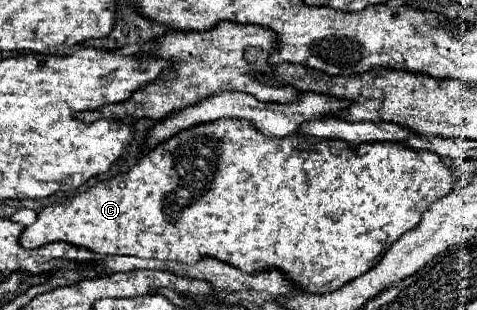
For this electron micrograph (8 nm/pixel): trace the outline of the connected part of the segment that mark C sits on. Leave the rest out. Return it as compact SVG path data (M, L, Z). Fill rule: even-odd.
M217 120L211 124L199 124L195 128L191 128L189 132L183 132L175 138L165 140L163 144L155 146L151 152L147 152L135 166L131 166L127 172L117 174L109 180L99 182L97 186L75 194L71 198L67 198L61 204L55 206L47 206L41 208L37 212L37 220L23 228L19 244L25 246L25 250L33 250L51 242L67 242L73 246L81 246L87 248L95 254L127 254L127 256L139 256L139 258L157 258L157 260L171 260L171 262L183 262L183 264L195 264L201 258L217 258L221 262L227 262L247 274L257 274L257 272L265 272L271 268L281 270L291 284L295 284L299 290L303 288L303 292L309 294L327 294L333 292L341 286L345 286L347 282L355 280L357 276L365 274L369 268L373 268L379 262L379 256L407 230L415 228L421 222L423 212L437 202L439 198L443 198L445 194L449 194L453 190L453 172L443 166L441 158L433 152L427 150L413 150L409 146L397 144L397 142L373 142L373 144L359 144L359 146L349 146L347 142L341 140L321 140L315 144L309 144L305 140L301 140L301 136L285 136L285 138L269 138L261 132L257 132L247 120ZM195 160L205 160L207 168L199 168L195 164Z

